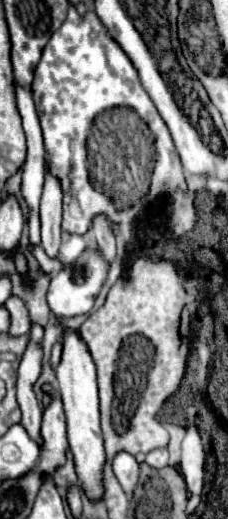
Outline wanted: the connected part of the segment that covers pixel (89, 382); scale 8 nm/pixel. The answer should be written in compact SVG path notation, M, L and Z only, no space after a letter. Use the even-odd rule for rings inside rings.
M67 332L63 340L63 358L57 366L57 390L61 394L65 416L67 416L67 438L75 458L77 476L83 484L83 490L89 498L101 498L101 470L105 464L105 450L103 450L103 436L99 426L99 398L97 398L97 378L95 378L95 364L85 342L79 338L79 332Z

